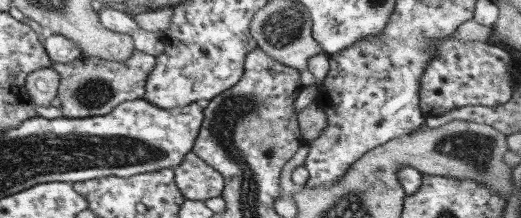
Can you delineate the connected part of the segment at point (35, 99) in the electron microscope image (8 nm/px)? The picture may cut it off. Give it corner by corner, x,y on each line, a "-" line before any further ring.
53,69
29,73
26,78
28,96
37,107
51,107
51,101
57,97
60,76

